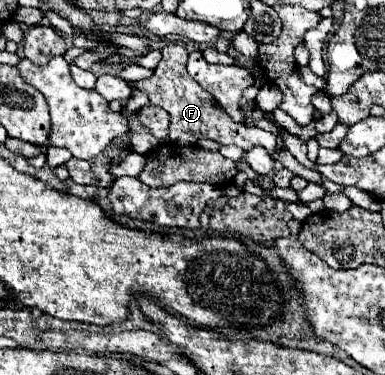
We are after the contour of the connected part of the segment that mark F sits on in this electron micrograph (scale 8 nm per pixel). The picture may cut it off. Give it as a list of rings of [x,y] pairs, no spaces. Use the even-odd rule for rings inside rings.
[[[169,42],[161,50],[161,54],[163,54],[163,58],[161,58],[159,66],[153,70],[153,76],[135,82],[135,88],[145,92],[153,104],[157,104],[157,106],[161,106],[163,110],[169,112],[169,116],[171,116],[169,140],[171,142],[177,142],[179,146],[195,146],[195,142],[199,138],[211,138],[211,140],[217,140],[217,142],[227,144],[227,146],[235,144],[243,150],[251,150],[255,144],[259,144],[267,152],[275,152],[275,158],[279,162],[283,162],[283,166],[289,168],[293,174],[305,178],[307,182],[321,184],[321,176],[317,172],[301,166],[285,148],[277,150],[275,134],[271,134],[267,130],[261,130],[261,128],[253,128],[253,126],[233,122],[225,114],[225,110],[221,110],[221,106],[217,106],[217,102],[213,102],[213,98],[209,94],[205,94],[205,90],[201,90],[201,86],[197,86],[197,82],[193,82],[193,78],[189,78],[189,74],[185,70],[185,62],[187,62],[189,52],[181,42]]]

